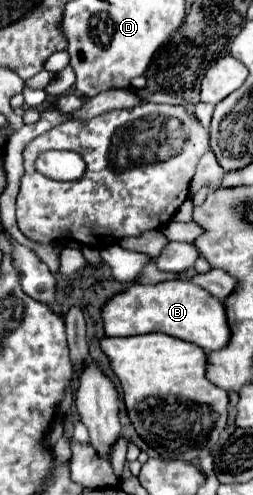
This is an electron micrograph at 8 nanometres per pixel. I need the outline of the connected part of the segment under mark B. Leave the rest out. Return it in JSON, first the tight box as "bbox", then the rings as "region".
{"bbox":[100,280,230,352],"region":[[[188,280],[132,284],[124,292],[118,292],[110,300],[106,300],[106,304],[100,308],[100,318],[106,336],[136,336],[162,332],[192,342],[206,352],[224,348],[230,338],[222,302]]]}

